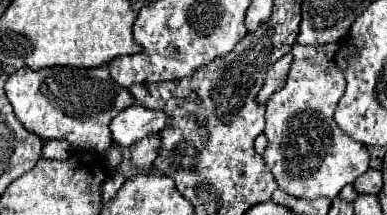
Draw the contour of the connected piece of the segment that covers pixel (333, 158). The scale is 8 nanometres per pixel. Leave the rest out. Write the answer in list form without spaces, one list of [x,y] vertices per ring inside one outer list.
[[[348,40],[326,44],[324,48],[308,48],[294,44],[294,64],[284,88],[274,92],[266,104],[266,138],[268,148],[264,162],[272,170],[278,188],[296,198],[334,198],[338,192],[368,170],[368,150],[344,136],[336,128],[332,116],[340,96],[344,94],[346,56],[356,52]]]

